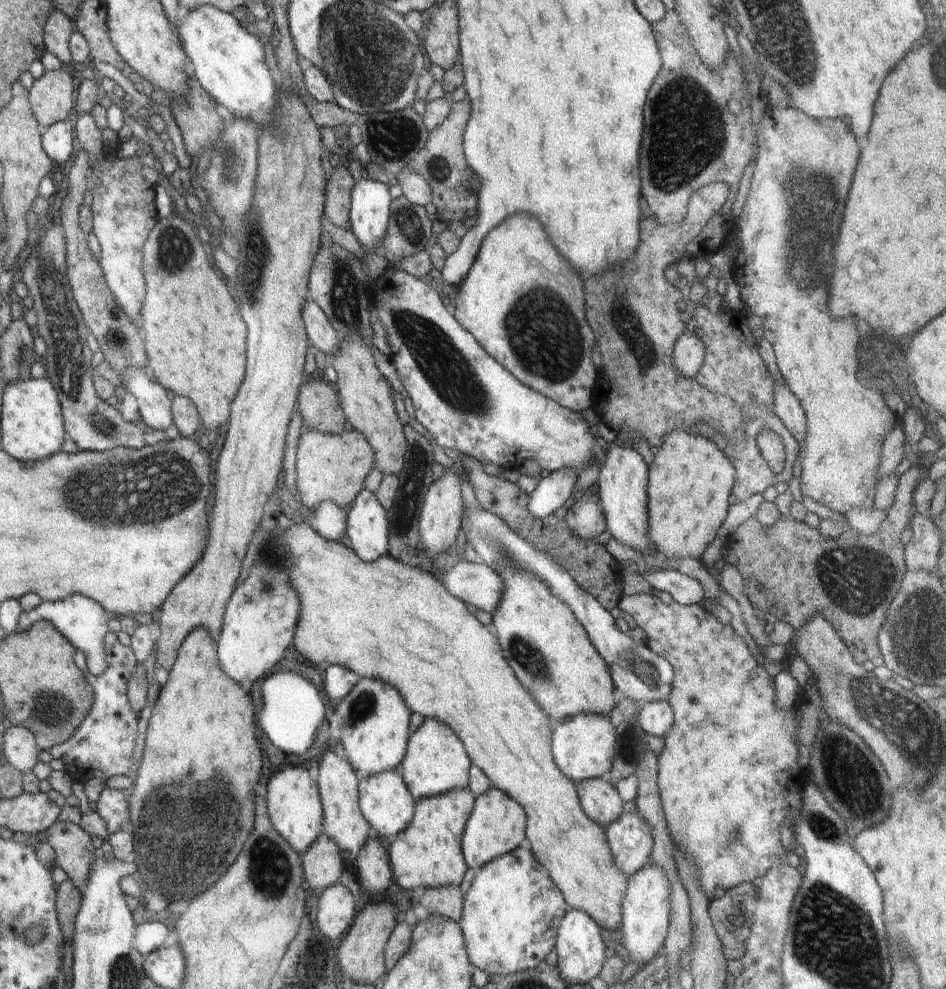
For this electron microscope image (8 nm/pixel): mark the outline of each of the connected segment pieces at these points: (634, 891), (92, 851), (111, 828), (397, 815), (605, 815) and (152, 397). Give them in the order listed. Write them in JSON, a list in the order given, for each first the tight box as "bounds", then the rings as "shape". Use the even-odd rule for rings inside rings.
[{"bounds":[619,865,672,962],"shape":[[[647,865],[628,877],[628,888],[622,900],[622,922],[619,936],[631,962],[648,962],[662,948],[670,922],[672,880],[658,866]]]},{"bounds":[47,820,100,891],"shape":[[[57,820],[47,831],[47,841],[56,852],[56,863],[79,891],[84,890],[88,884],[88,872],[100,854],[92,844],[92,837],[79,824],[66,820]]]},{"bounds":[97,787,129,832],"shape":[[[104,787],[98,798],[97,813],[106,822],[108,832],[118,832],[123,824],[129,823],[129,802],[124,792]]]},{"bounds":[359,770,416,836],"shape":[[[390,770],[359,779],[359,800],[362,816],[368,820],[376,836],[394,836],[402,832],[412,822],[416,800],[408,792],[400,770]]]},{"bounds":[577,778,624,828],"shape":[[[602,778],[580,780],[577,783],[578,800],[588,818],[605,828],[618,820],[624,810],[618,787]]]},{"bounds":[120,368,174,431],"shape":[[[138,368],[124,370],[120,378],[120,386],[138,400],[144,428],[165,431],[174,425],[166,389],[158,386],[154,378]]]}]

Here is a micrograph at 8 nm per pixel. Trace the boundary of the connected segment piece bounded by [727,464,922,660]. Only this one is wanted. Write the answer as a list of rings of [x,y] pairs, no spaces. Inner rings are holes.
[[[914,464],[900,476],[900,480],[898,480],[898,488],[896,488],[894,503],[889,507],[889,512],[887,513],[884,522],[880,524],[880,530],[878,530],[876,534],[872,534],[872,536],[866,536],[866,534],[860,534],[860,532],[856,532],[854,530],[847,530],[837,538],[828,539],[820,535],[818,529],[808,526],[805,522],[794,520],[790,516],[780,516],[776,521],[776,524],[772,524],[772,526],[764,526],[764,524],[760,524],[755,516],[746,520],[744,524],[741,524],[740,528],[738,528],[738,530],[736,530],[736,532],[730,536],[727,545],[728,548],[732,547],[739,553],[738,570],[743,576],[742,585],[744,586],[744,593],[751,602],[752,606],[756,609],[759,608],[763,610],[773,619],[782,620],[789,623],[794,630],[806,624],[806,622],[808,622],[808,620],[810,620],[814,614],[820,614],[820,616],[823,616],[833,626],[834,630],[840,636],[840,640],[843,640],[844,644],[847,645],[848,652],[851,652],[853,657],[856,656],[856,660],[868,660],[868,656],[876,656],[876,638],[878,638],[881,626],[884,624],[884,618],[886,616],[888,607],[894,600],[894,597],[900,588],[902,577],[907,571],[904,562],[906,549],[900,541],[900,534],[902,534],[902,531],[906,530],[911,523],[913,513],[912,492],[914,492],[914,488],[916,488],[916,484],[918,484],[917,480],[921,476],[921,470],[922,468],[920,468],[920,466],[916,466],[916,464]],[[757,586],[764,586],[764,588],[766,588],[766,594],[760,596],[760,592],[756,588]],[[856,640],[858,640],[858,642],[864,642],[864,644],[867,644],[868,656],[865,655],[865,652],[858,652],[856,650]]]

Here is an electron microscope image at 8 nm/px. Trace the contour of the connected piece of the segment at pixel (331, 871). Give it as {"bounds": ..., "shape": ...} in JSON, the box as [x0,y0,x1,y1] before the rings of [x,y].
{"bounds":[302,835,345,894],"shape":[[[320,835],[302,855],[303,879],[317,894],[338,882],[345,869],[343,854],[334,840]]]}

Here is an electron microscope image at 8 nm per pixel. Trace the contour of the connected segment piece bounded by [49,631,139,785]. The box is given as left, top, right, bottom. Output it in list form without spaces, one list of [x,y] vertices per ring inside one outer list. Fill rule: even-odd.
[[[112,631],[104,636],[104,652],[107,667],[96,676],[88,670],[86,654],[75,650],[75,663],[83,669],[87,683],[95,690],[95,707],[70,740],[49,748],[52,757],[62,761],[64,770],[76,784],[84,785],[95,778],[107,781],[110,776],[134,777],[139,771],[139,763],[132,758],[138,736],[138,717],[128,697],[128,680],[135,675],[139,663],[130,646],[124,646]]]

